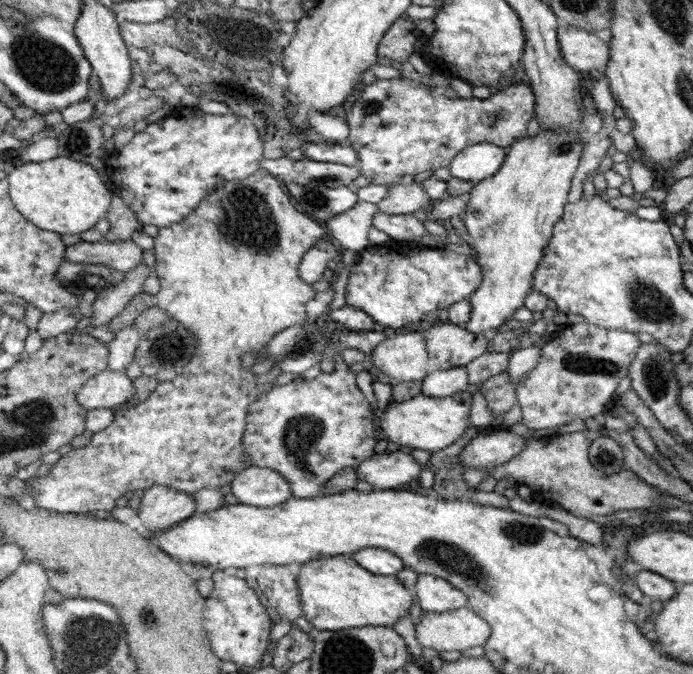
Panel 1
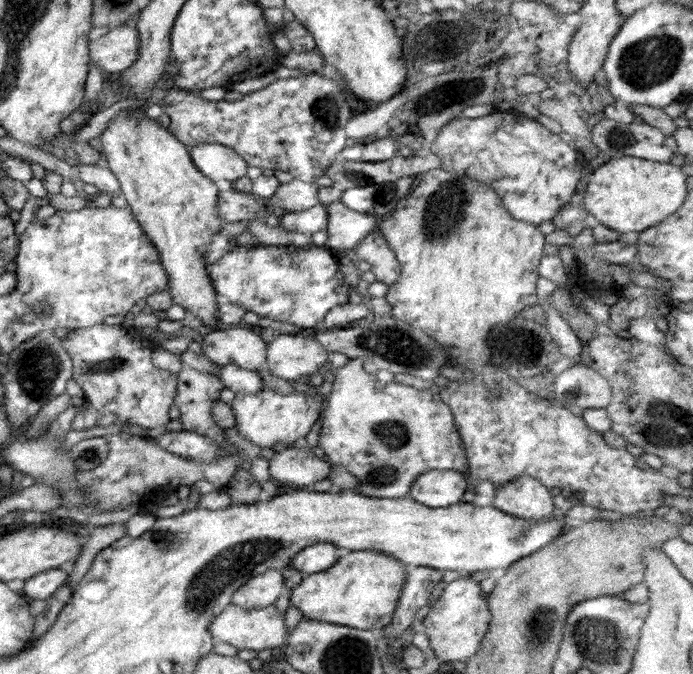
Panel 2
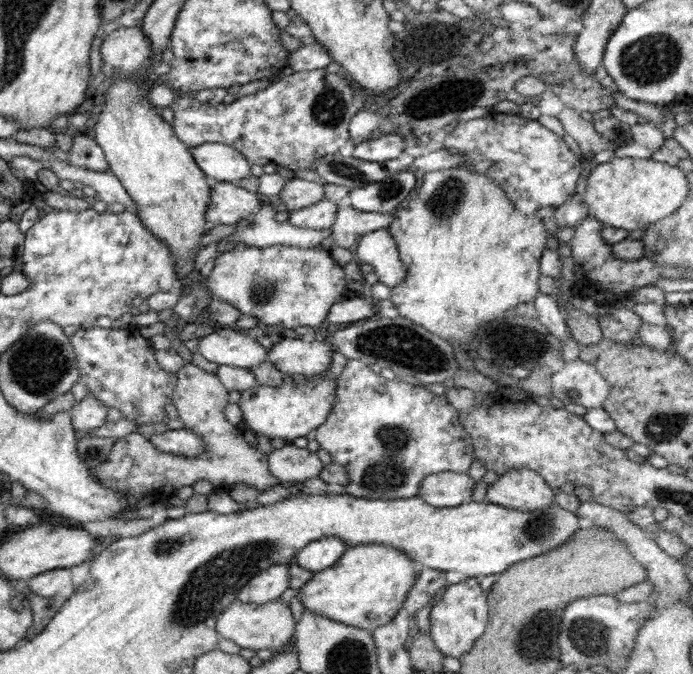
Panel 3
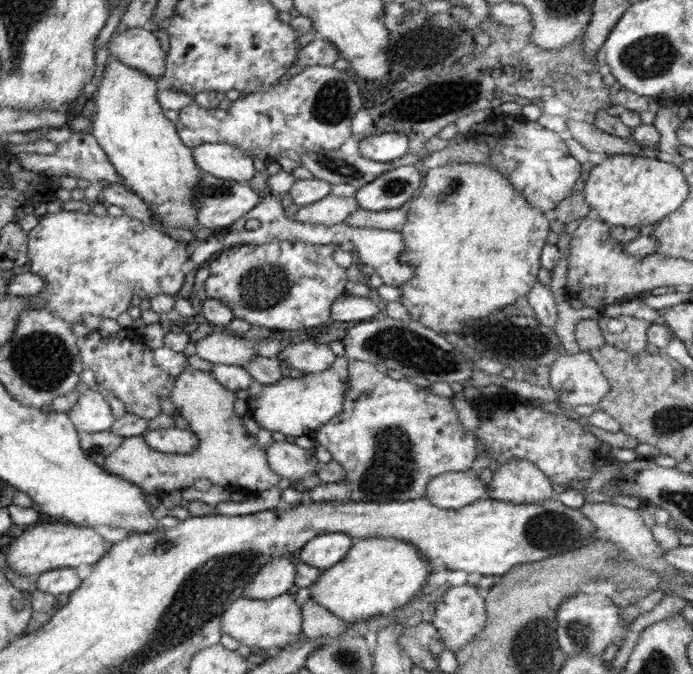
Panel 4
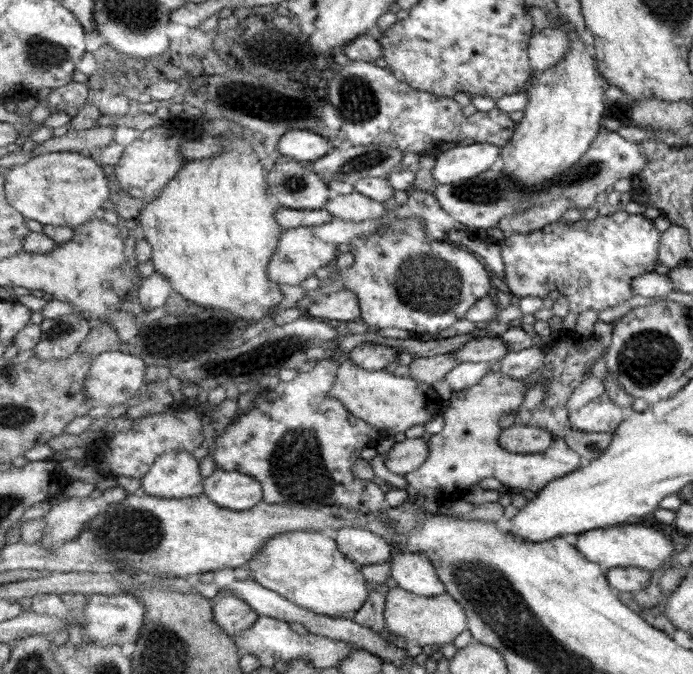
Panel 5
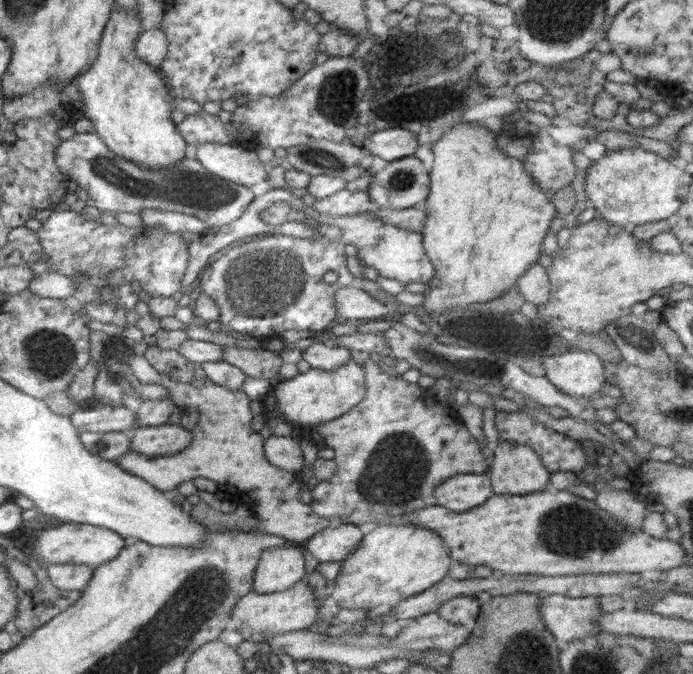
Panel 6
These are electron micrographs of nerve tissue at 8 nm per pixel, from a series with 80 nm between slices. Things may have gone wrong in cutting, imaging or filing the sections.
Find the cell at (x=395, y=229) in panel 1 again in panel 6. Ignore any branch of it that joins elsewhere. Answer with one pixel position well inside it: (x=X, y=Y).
(x=343, y=204)

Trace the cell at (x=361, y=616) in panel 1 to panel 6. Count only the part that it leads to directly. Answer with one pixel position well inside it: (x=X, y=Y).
(x=396, y=562)

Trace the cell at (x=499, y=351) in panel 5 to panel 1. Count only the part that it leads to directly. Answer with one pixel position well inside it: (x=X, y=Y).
(x=449, y=346)

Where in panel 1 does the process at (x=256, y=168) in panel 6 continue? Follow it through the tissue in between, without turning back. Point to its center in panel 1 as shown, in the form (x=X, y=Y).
(x=478, y=162)

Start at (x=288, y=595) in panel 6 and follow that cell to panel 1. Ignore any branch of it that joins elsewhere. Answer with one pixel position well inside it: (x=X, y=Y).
(x=458, y=630)

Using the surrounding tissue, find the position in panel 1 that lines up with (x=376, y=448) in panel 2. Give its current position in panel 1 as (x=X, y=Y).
(x=316, y=448)

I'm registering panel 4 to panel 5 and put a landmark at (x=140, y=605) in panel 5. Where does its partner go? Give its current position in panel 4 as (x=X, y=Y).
(x=552, y=605)

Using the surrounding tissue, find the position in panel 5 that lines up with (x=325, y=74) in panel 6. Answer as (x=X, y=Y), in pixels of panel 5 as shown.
(x=367, y=74)

